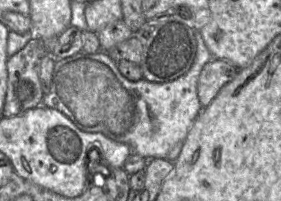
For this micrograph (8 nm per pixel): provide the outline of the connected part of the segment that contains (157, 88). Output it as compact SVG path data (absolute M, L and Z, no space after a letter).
M195 30L195 38L197 53L193 65L188 72L169 82L152 82L145 78L131 81L121 74L117 62L102 50L97 53L86 53L82 50L70 57L55 60L50 85L44 93L42 105L62 112L82 131L99 132L112 140L127 144L132 153L139 154L146 160L166 159L171 148L185 140L195 119L204 108L198 98L197 84L203 67L213 56L200 30Z

